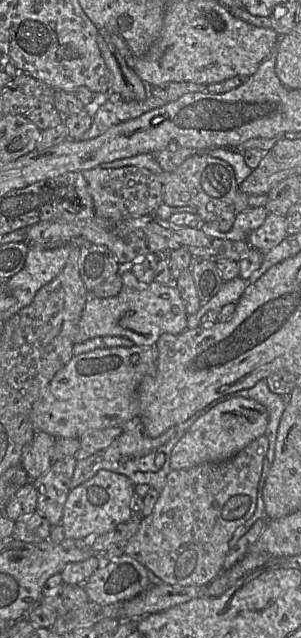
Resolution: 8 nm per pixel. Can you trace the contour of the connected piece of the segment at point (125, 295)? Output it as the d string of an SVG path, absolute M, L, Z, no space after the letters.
M124 268L123 286L117 296L90 297L82 312L73 343L78 344L96 337L125 337L141 347L152 347L162 334L180 334L188 326L188 313L181 295L173 283L140 282L129 268Z

